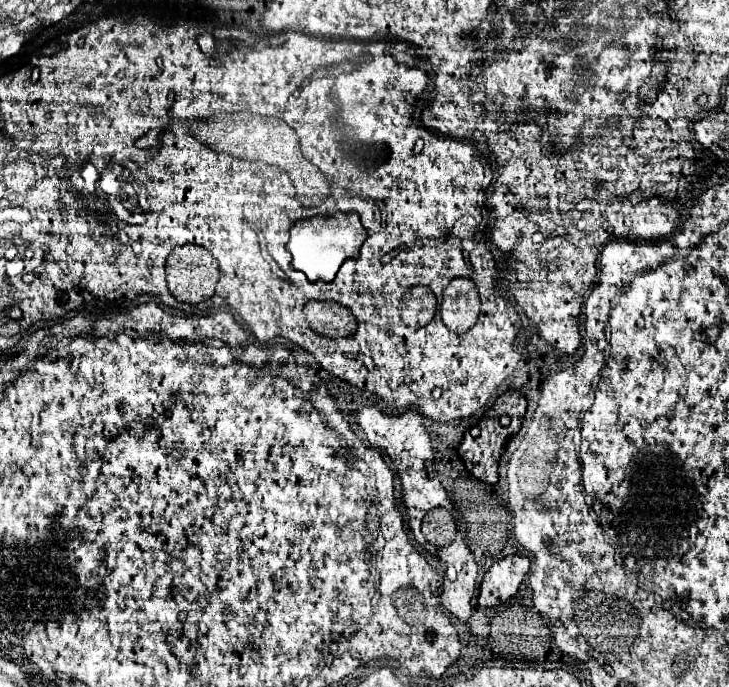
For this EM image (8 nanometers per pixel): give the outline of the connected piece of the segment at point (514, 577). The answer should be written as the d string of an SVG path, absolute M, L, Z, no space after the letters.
M521 555L503 557L495 561L491 569L485 573L479 593L479 607L495 607L511 599L529 571L529 559Z

